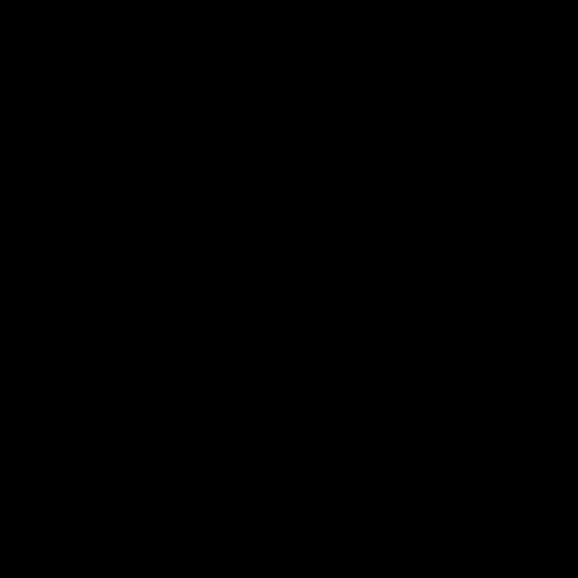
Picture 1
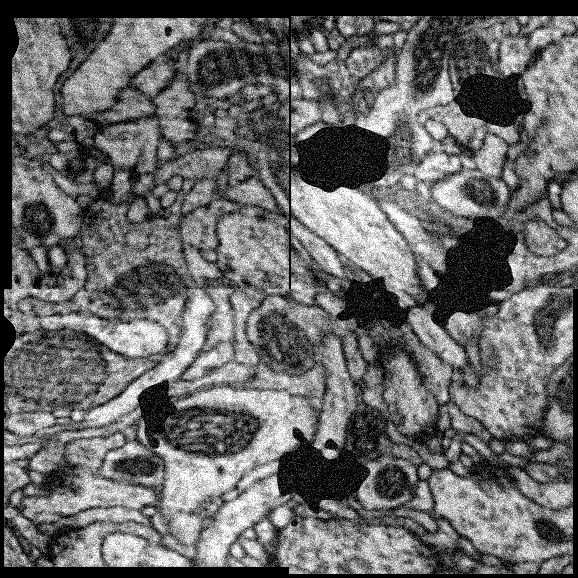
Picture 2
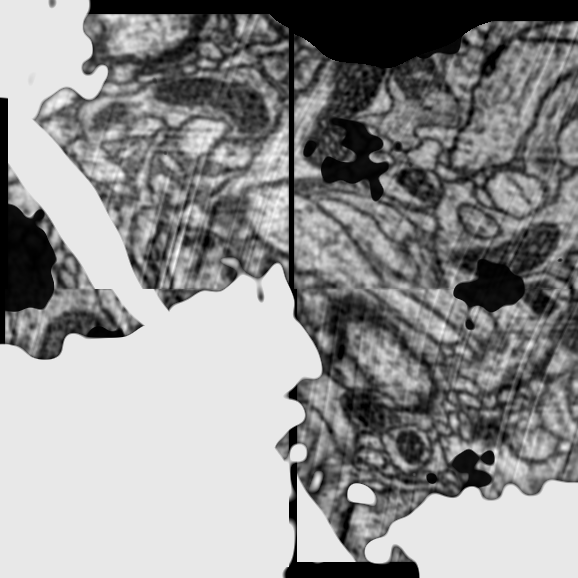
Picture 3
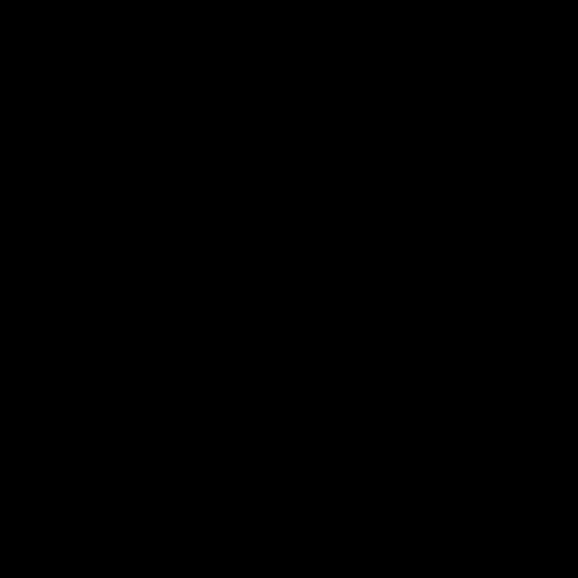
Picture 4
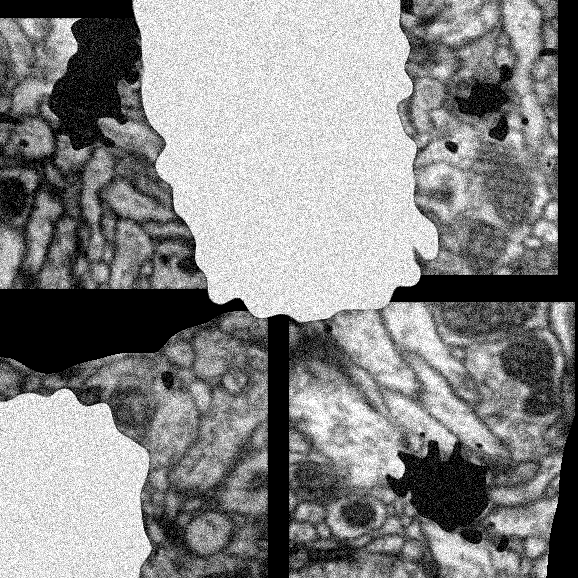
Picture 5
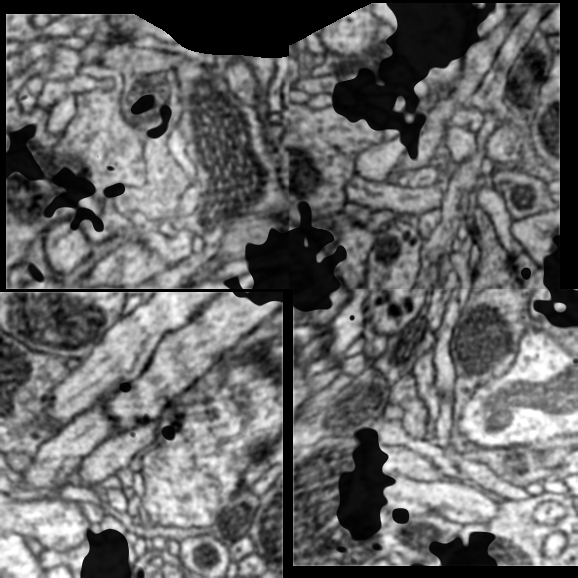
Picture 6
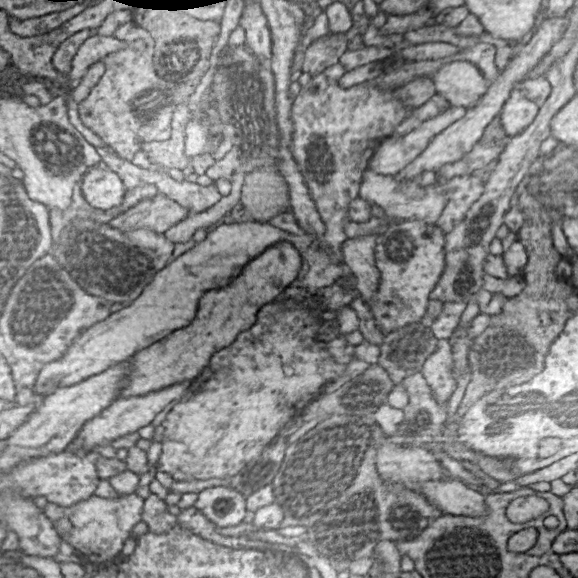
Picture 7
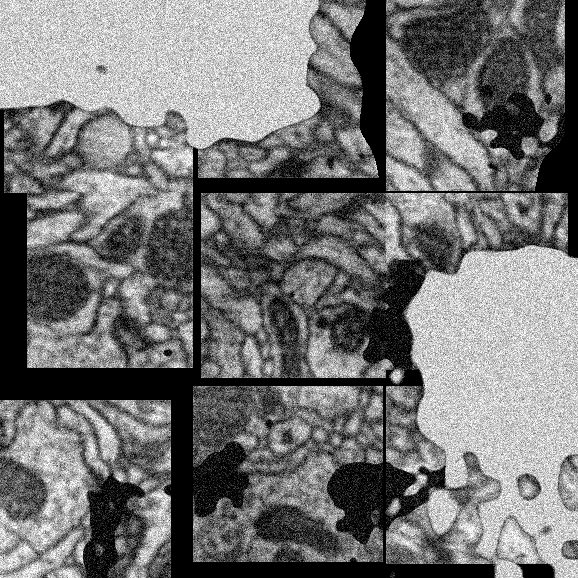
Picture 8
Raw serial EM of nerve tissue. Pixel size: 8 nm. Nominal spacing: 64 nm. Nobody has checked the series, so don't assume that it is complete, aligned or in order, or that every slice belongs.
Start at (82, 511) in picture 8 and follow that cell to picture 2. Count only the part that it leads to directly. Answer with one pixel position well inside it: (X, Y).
(514, 54)

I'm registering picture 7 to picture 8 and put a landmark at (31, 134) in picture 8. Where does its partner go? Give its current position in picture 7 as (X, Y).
(336, 200)

